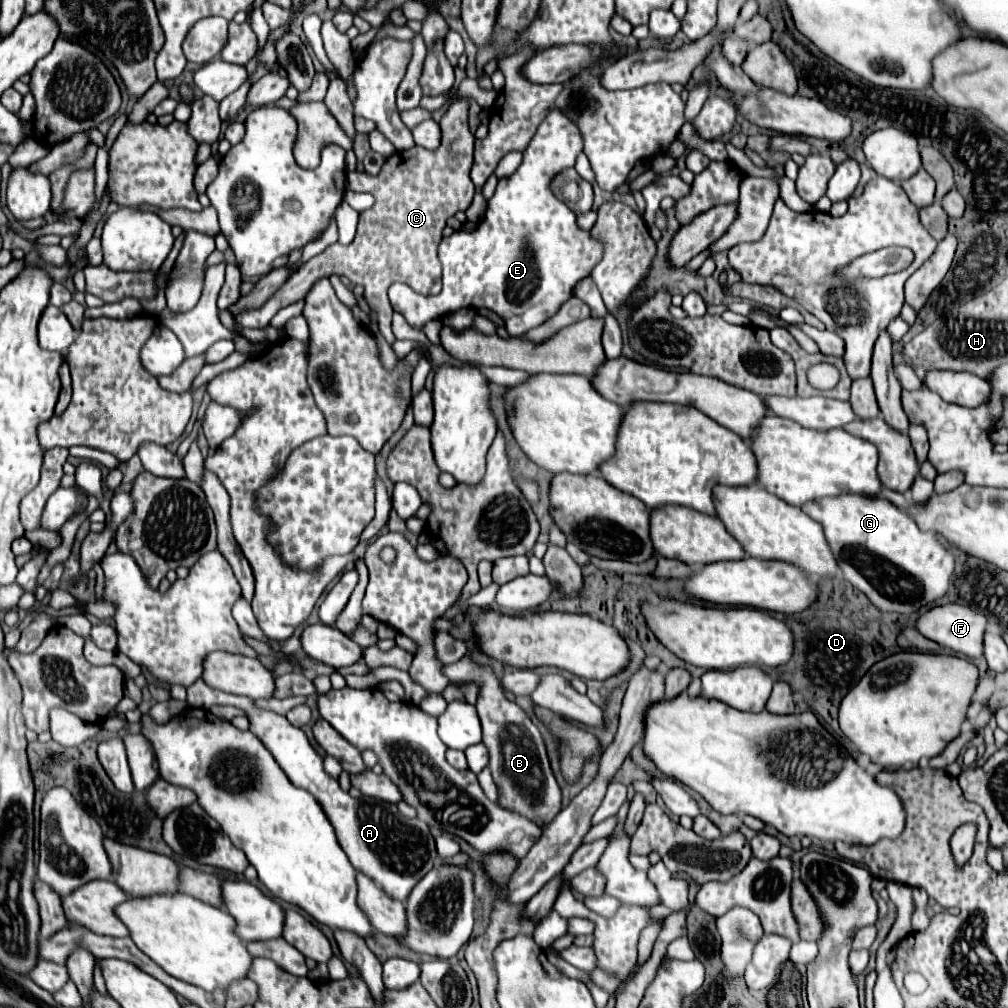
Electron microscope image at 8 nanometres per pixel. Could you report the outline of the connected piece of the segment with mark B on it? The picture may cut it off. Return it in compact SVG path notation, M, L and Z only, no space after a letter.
M464 656L460 662L444 666L442 672L446 672L446 678L450 682L466 680L480 684L476 708L482 722L482 742L490 752L488 768L498 788L498 806L510 808L512 812L526 816L534 824L550 824L550 820L554 820L554 816L562 810L562 794L552 774L544 740L530 716L504 696L504 692L500 690L500 680L488 666L478 666L468 656Z

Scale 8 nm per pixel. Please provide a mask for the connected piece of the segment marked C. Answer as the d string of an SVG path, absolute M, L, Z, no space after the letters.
M456 100L444 112L440 120L440 148L426 150L414 146L410 150L394 152L376 176L348 172L348 188L354 192L368 192L376 200L370 210L360 212L356 238L348 246L328 246L322 254L302 264L262 308L248 310L234 322L246 328L266 328L280 308L302 300L318 280L336 274L346 276L352 284L364 286L364 300L378 314L380 332L386 342L392 344L394 334L390 330L392 306L388 300L388 288L394 282L402 282L420 294L440 292L442 268L438 262L438 244L442 240L442 230L446 220L460 210L464 212L474 196L474 184L470 180L474 136L468 128L468 106L468 100Z

